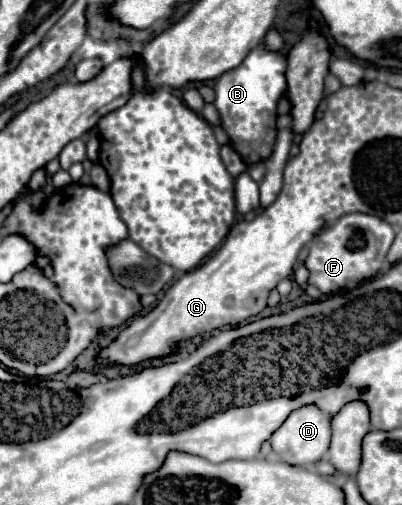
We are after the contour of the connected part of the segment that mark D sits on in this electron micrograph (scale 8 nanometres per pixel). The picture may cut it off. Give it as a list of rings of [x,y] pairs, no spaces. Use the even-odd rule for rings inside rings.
[[[303,406],[295,410],[285,424],[271,436],[271,446],[273,452],[285,462],[285,464],[317,464],[323,454],[329,450],[331,442],[331,426],[329,426],[329,416],[323,414],[317,406]]]

